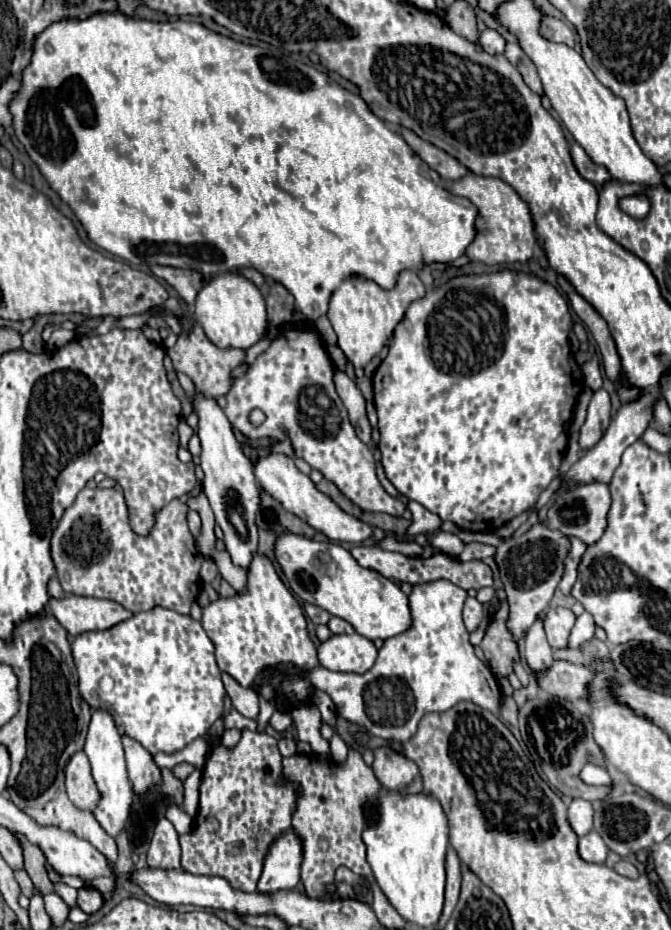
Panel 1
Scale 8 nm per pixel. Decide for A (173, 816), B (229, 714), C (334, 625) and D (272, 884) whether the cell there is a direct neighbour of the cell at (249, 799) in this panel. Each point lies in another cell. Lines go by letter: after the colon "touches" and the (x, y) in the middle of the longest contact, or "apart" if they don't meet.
A: touches (191, 829)
B: touches (249, 729)
C: apart
D: touches (264, 858)

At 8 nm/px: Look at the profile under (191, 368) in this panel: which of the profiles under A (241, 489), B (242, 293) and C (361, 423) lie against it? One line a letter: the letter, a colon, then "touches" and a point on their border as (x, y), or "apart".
A: touches (206, 397)
B: touches (212, 341)
C: apart

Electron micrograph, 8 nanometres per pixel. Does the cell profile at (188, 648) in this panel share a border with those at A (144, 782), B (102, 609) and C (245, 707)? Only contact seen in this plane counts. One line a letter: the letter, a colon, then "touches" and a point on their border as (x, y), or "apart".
A: touches (139, 742)
B: touches (103, 629)
C: touches (223, 684)

